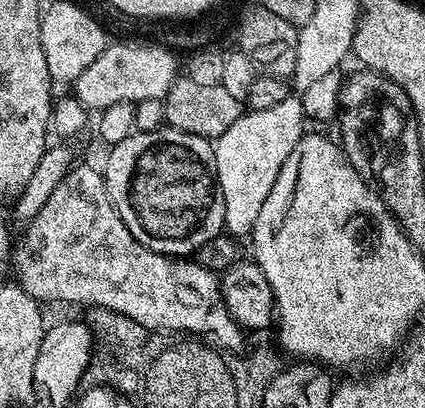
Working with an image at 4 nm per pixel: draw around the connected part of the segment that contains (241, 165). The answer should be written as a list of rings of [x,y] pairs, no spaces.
[[[288,95],[270,109],[244,112],[214,142],[215,174],[225,205],[224,228],[235,237],[248,236],[255,227],[258,213],[280,173],[285,158],[303,138],[307,118],[298,96]]]

